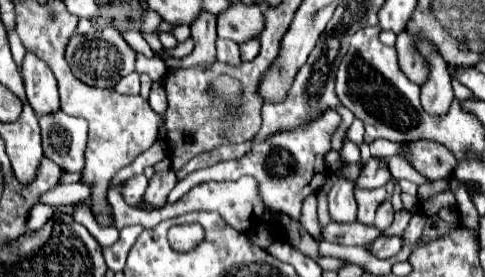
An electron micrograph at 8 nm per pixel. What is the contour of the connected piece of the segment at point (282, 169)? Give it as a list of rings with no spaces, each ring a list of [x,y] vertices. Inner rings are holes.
[[[319,120],[313,122],[311,126],[297,126],[293,130],[285,132],[273,132],[273,136],[267,136],[261,142],[253,142],[253,148],[237,160],[227,160],[219,162],[209,168],[201,168],[197,172],[191,172],[185,176],[185,180],[179,180],[173,192],[169,194],[167,202],[177,202],[183,194],[187,194],[193,186],[209,180],[237,180],[243,174],[253,176],[259,182],[259,192],[265,202],[265,208],[269,212],[283,212],[293,218],[299,218],[301,214],[301,202],[309,196],[315,194],[327,178],[327,166],[325,166],[325,154],[329,152],[327,138],[321,140],[319,136]]]

